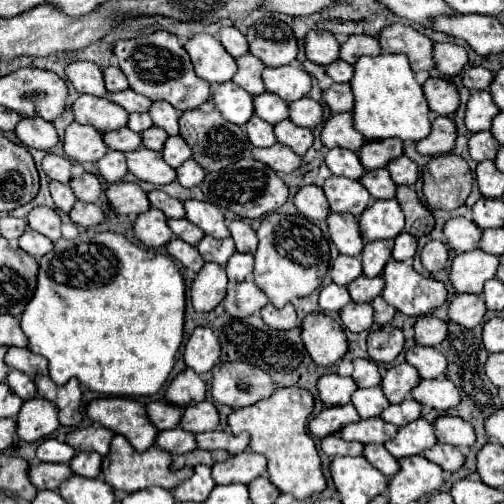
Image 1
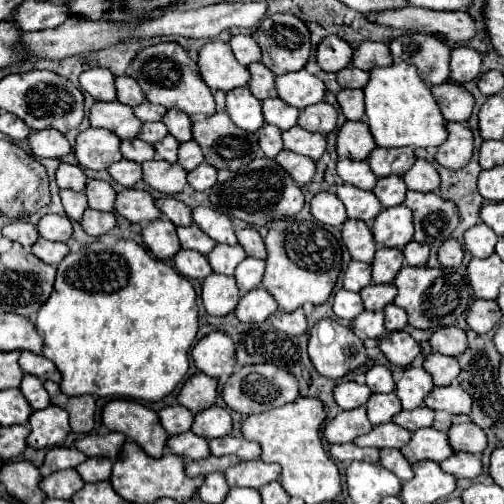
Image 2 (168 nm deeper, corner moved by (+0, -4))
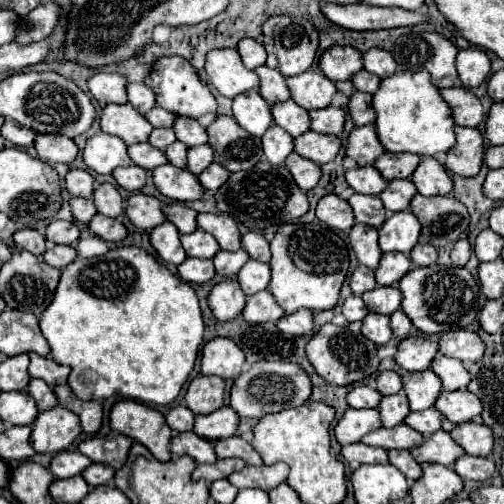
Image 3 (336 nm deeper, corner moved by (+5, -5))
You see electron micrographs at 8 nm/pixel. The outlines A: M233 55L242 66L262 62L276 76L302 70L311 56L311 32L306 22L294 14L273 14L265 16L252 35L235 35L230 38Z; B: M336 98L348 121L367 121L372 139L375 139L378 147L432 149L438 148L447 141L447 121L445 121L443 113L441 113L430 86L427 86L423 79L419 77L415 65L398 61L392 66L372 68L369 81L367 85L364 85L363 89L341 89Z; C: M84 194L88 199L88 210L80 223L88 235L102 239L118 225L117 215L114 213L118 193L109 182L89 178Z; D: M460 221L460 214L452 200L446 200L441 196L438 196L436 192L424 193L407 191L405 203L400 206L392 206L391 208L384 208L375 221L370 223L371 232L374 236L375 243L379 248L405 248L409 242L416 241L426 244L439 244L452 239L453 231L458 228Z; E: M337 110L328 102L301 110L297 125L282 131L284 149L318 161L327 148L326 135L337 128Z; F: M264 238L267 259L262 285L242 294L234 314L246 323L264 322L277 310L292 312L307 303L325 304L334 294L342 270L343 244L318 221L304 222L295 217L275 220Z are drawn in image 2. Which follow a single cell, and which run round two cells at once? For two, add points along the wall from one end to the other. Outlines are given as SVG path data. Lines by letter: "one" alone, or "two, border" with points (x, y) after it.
A: two, border (253, 34), (260, 47), (260, 61)
B: two, border (362, 89), (363, 104), (365, 119)
C: two, border (88, 207), (101, 211), (113, 213)
D: two, border (403, 204), (411, 210), (414, 240)
E: two, border (297, 125), (311, 131), (325, 135)
F: two, border (260, 286), (275, 300), (279, 309)

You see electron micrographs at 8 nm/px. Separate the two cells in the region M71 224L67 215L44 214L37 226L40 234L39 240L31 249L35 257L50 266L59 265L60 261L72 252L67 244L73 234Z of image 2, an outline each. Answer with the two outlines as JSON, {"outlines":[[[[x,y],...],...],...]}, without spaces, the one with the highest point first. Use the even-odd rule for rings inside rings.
{"outlines":[[[[44,214],[41,220],[38,221],[37,231],[39,231],[40,238],[67,243],[73,234],[71,224],[71,220],[67,215]]],[[[40,237],[37,243],[33,245],[31,251],[35,257],[50,266],[59,265],[60,261],[63,261],[64,257],[72,252],[67,243],[45,240]]]]}

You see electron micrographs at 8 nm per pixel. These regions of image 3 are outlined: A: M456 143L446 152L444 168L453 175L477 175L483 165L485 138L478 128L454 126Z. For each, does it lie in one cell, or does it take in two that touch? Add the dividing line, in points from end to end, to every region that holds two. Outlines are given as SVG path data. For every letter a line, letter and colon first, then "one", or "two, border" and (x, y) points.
A: one

